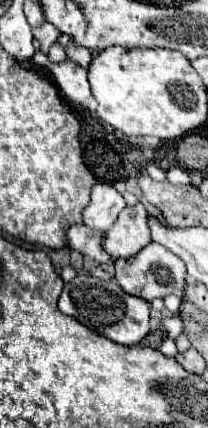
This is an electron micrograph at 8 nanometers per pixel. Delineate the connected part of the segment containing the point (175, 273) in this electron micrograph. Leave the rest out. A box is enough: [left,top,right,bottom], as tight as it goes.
[115,242,187,302]

